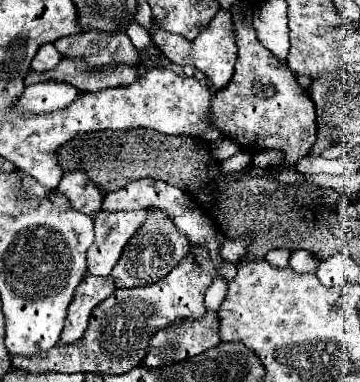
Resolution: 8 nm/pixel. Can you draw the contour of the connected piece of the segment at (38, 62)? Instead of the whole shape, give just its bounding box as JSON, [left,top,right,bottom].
[31,43,61,71]

